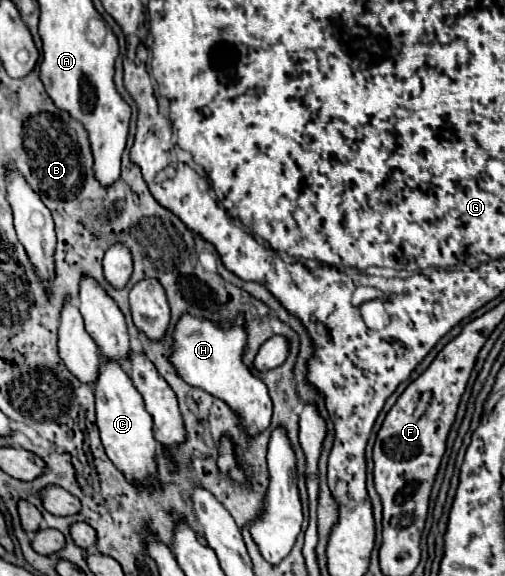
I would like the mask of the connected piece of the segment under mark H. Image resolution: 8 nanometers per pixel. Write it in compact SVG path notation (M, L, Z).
M183 313L173 329L173 351L169 363L185 383L225 401L235 413L239 413L245 431L249 435L257 435L271 423L271 399L267 385L243 363L245 347L245 313L237 313L237 317L231 321L231 327L223 327L205 317Z

